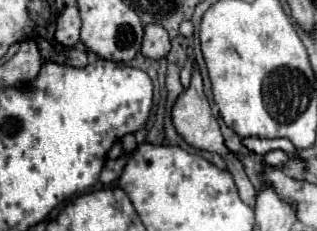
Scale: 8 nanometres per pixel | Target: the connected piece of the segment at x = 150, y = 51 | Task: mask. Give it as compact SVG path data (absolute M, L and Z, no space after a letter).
M146 25L144 27L144 41L142 41L142 55L150 59L162 59L170 53L170 37L166 29L160 25Z

